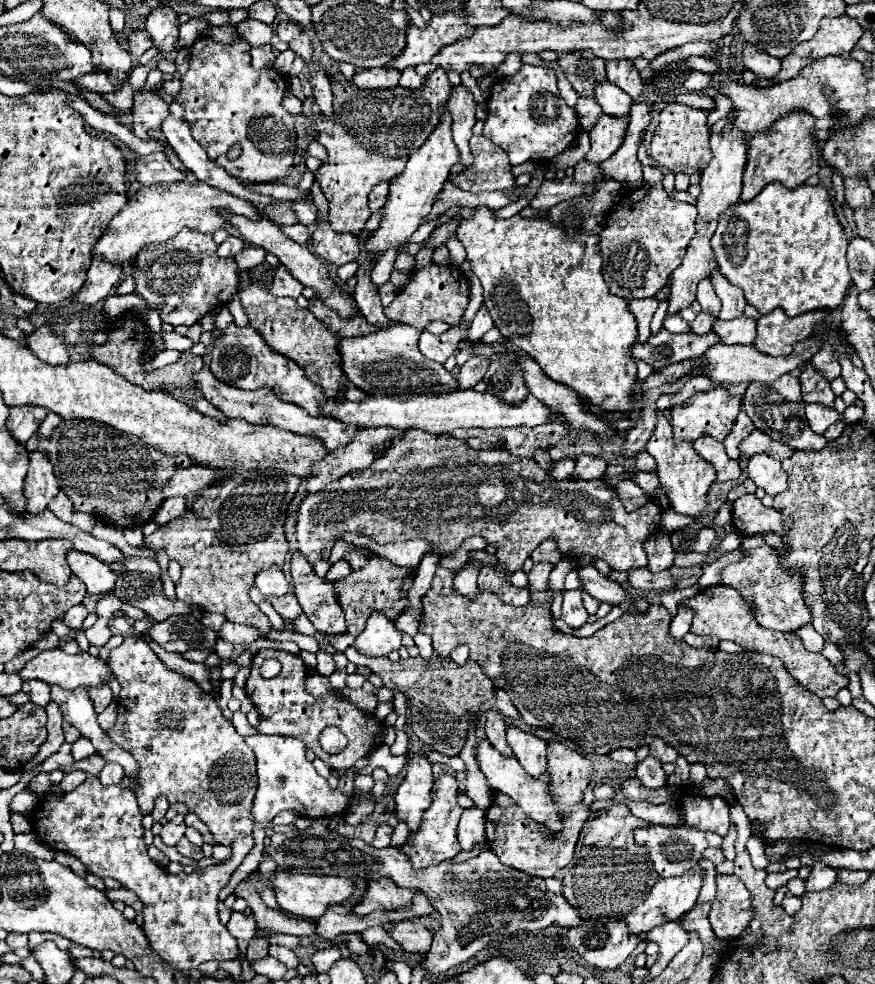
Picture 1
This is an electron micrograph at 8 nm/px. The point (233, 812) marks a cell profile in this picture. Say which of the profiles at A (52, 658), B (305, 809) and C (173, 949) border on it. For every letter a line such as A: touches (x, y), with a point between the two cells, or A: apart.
A: touches (110, 667)
B: touches (257, 778)
C: touches (138, 802)

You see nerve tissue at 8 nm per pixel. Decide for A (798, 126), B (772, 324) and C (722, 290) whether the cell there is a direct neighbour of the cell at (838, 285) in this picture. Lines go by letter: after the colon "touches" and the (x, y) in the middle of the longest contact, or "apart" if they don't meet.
A: touches (767, 185)
B: touches (794, 316)
C: touches (733, 285)

